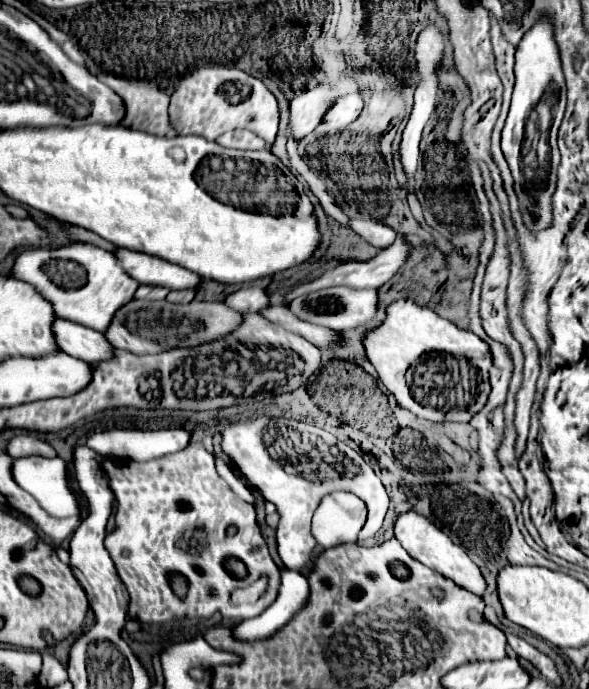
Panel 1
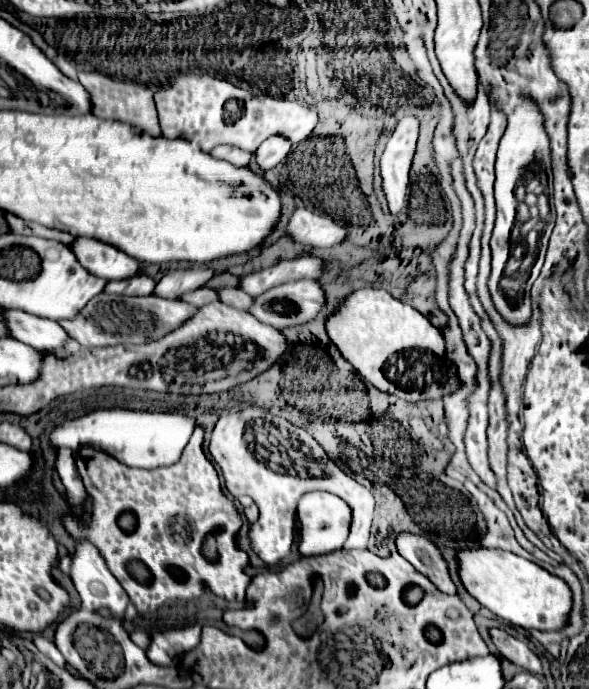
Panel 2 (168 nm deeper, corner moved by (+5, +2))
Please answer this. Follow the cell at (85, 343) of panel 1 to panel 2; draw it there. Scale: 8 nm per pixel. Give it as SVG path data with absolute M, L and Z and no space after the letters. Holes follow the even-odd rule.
M6 310L4 316L10 336L32 348L52 352L70 340L68 332L54 320L36 318L34 314L22 310Z

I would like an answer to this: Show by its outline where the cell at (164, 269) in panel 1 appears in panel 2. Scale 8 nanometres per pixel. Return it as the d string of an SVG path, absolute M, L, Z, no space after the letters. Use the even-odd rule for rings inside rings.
M76 238L72 250L88 272L106 280L126 280L142 272L142 264L136 258L94 238Z

